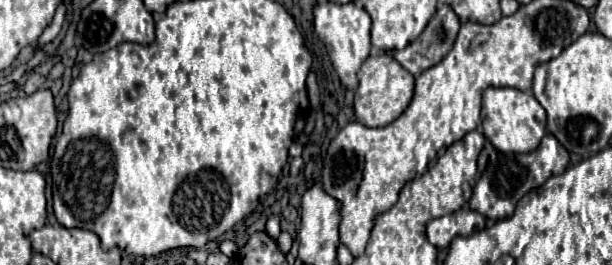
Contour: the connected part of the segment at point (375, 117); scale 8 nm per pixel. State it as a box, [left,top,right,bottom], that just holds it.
[354,53,414,127]

